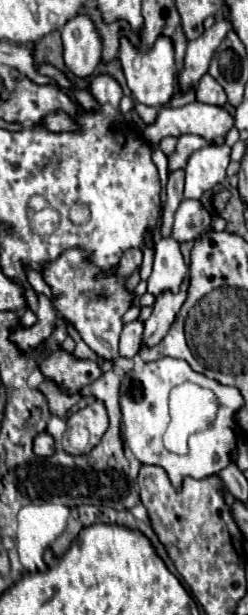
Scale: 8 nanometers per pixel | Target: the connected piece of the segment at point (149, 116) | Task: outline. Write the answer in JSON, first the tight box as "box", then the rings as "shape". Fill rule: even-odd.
{"box":[134,103,159,125],"shape":[[[136,103],[134,110],[146,125],[154,123],[159,112],[157,108],[149,107],[141,103]]]}

